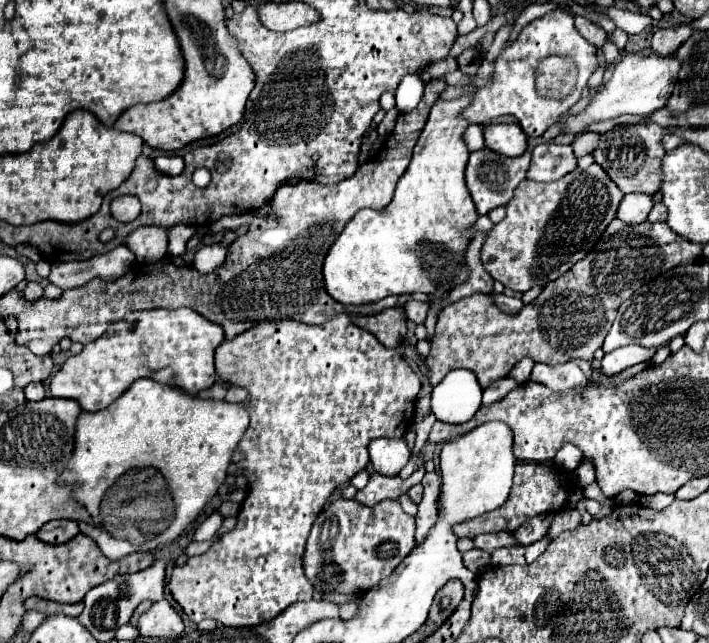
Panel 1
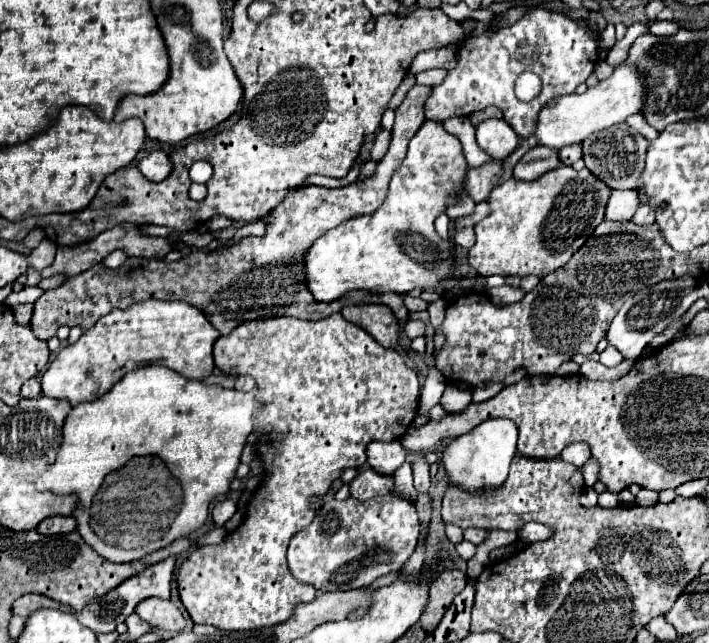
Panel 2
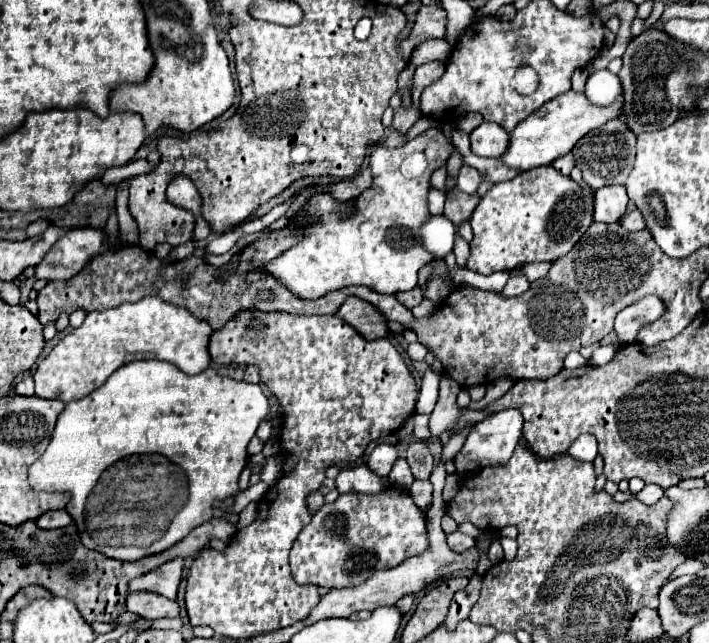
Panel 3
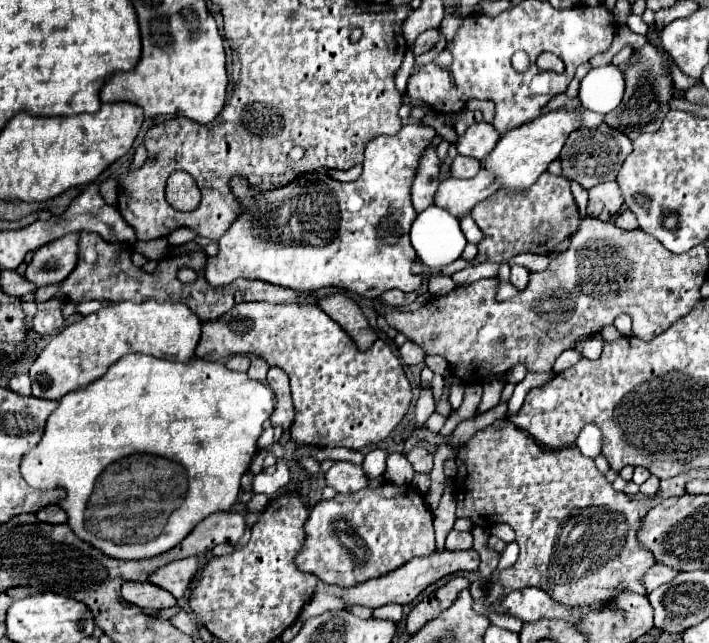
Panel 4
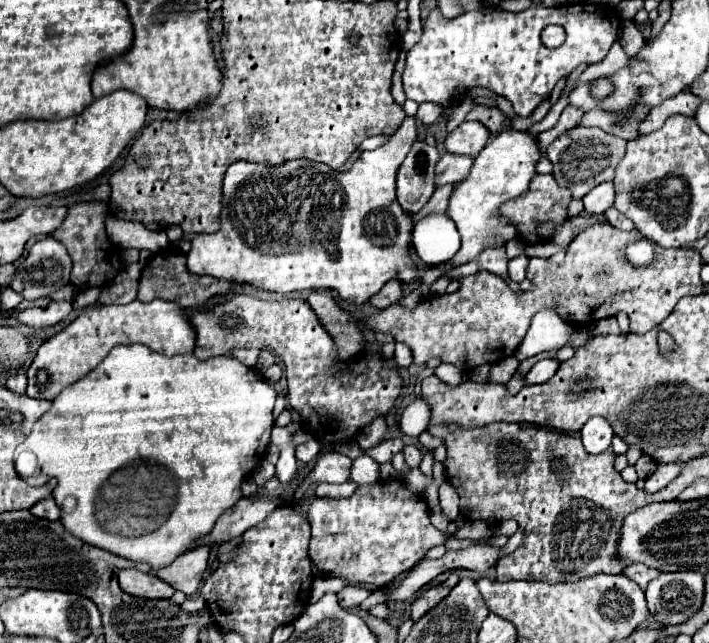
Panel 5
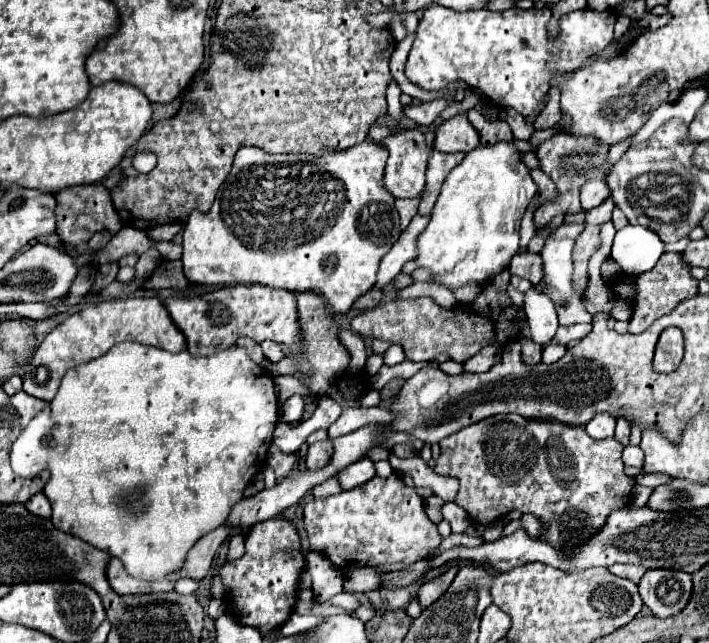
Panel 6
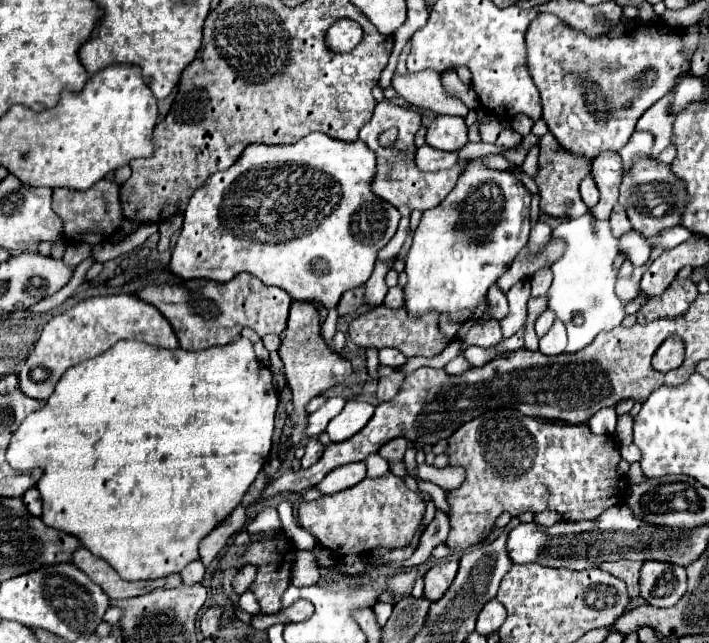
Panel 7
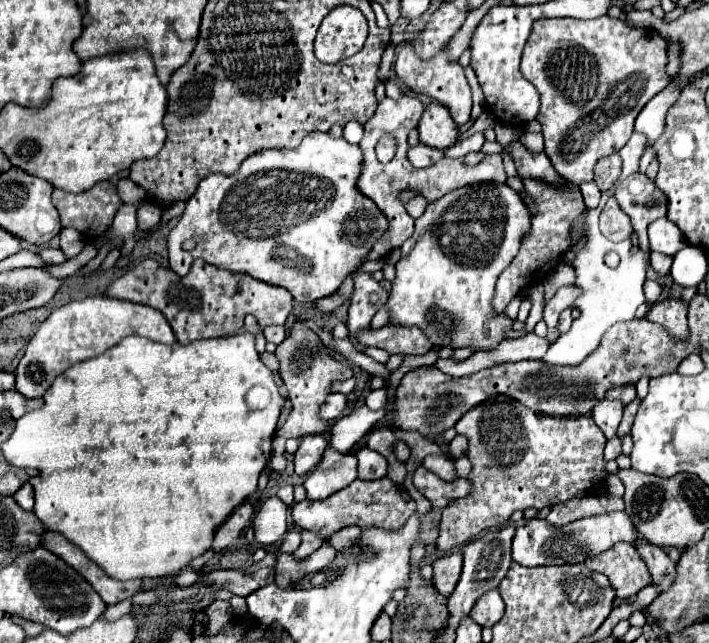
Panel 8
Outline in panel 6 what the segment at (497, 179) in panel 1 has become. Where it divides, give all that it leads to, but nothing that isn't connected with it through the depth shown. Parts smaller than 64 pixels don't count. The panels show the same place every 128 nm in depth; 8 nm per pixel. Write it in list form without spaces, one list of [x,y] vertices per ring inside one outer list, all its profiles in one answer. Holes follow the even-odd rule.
[[[432,150],[430,162],[428,162],[428,172],[426,172],[426,182],[428,184],[426,184],[426,192],[424,192],[424,198],[422,198],[420,208],[418,208],[420,214],[430,214],[432,212],[442,182],[446,180],[446,176],[450,174],[450,170],[456,168],[462,160],[464,160],[462,152],[444,154],[444,152]]]

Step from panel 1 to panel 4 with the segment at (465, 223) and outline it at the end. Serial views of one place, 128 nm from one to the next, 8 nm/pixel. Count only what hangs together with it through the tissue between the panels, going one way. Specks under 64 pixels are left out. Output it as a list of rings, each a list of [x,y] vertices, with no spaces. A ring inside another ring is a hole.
[[[408,124],[392,136],[378,136],[376,140],[370,140],[364,154],[364,170],[354,182],[336,182],[328,174],[310,174],[296,178],[284,188],[264,192],[258,196],[258,200],[246,180],[234,178],[232,192],[240,198],[242,206],[246,206],[246,212],[240,214],[238,220],[220,238],[220,254],[208,258],[206,280],[212,286],[226,286],[236,278],[256,278],[296,292],[340,288],[366,298],[372,294],[370,300],[392,288],[402,292],[418,290],[422,278],[414,276],[410,270],[416,260],[416,252],[410,244],[410,226],[416,216],[410,200],[410,184],[414,182],[414,172],[418,170],[418,156],[422,156],[436,135],[432,127]],[[250,204],[262,204],[260,212],[248,216]]]

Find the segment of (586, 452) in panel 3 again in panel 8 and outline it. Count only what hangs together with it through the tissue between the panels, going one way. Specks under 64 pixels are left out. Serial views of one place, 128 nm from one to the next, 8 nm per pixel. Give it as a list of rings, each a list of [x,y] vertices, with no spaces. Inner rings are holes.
[[[602,400],[592,410],[592,418],[594,418],[596,426],[604,432],[604,436],[608,440],[616,436],[616,428],[622,420],[622,412],[624,412],[624,404],[620,400]]]

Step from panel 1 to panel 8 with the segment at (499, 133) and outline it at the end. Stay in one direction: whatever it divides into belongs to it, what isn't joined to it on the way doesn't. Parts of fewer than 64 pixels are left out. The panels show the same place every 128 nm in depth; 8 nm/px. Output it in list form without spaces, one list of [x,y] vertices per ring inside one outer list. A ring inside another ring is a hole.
[[[432,102],[424,114],[422,120],[418,122],[418,132],[420,132],[420,142],[438,150],[446,150],[452,144],[456,144],[460,132],[458,124],[454,124],[450,112],[438,104]]]

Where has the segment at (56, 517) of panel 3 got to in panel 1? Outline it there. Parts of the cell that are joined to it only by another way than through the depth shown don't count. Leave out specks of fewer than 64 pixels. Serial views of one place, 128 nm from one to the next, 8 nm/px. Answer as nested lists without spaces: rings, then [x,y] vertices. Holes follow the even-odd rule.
[[[54,520],[54,522],[48,522],[44,524],[40,530],[38,530],[38,538],[42,542],[48,542],[48,544],[64,544],[68,540],[72,540],[76,534],[78,534],[78,524],[72,522],[72,520]]]

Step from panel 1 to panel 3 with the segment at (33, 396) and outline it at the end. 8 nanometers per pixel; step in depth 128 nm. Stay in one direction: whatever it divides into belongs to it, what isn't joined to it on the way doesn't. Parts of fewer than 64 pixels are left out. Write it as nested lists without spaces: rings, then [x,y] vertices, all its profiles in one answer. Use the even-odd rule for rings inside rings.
[[[26,376],[16,384],[16,394],[34,396],[34,380],[32,380],[32,376]]]

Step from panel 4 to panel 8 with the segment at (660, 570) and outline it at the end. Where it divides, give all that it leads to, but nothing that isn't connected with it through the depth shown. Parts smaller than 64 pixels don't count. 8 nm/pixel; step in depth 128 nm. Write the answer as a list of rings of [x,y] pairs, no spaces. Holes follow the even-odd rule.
[[[616,544],[598,558],[586,560],[585,564],[589,570],[607,576],[617,597],[622,600],[628,600],[650,584],[650,572],[638,556],[638,550],[630,544]]]

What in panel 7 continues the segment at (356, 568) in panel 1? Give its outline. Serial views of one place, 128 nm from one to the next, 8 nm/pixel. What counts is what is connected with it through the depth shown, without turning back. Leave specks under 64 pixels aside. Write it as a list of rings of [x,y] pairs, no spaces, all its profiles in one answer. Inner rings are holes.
[[[386,472],[380,478],[364,478],[360,484],[322,496],[314,502],[302,502],[298,518],[300,524],[322,544],[322,548],[340,552],[334,554],[344,558],[346,554],[366,556],[376,548],[406,548],[422,526],[426,512],[424,500],[412,492],[402,478]]]

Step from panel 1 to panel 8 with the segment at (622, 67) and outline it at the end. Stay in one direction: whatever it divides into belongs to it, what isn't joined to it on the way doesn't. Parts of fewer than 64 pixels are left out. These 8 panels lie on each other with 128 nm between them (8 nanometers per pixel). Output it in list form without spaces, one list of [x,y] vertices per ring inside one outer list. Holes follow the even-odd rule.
[[[470,184],[446,194],[442,200],[428,204],[416,220],[416,230],[402,246],[402,258],[396,264],[396,280],[388,296],[390,320],[402,326],[418,326],[434,346],[492,350],[504,340],[504,332],[512,330],[512,320],[492,312],[494,286],[500,272],[518,254],[522,236],[530,232],[530,210],[520,194],[508,184]]]

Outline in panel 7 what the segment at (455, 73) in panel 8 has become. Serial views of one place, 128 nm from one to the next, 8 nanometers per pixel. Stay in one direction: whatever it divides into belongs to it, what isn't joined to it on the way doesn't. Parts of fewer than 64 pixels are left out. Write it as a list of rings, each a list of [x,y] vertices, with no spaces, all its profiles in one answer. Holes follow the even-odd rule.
[[[432,70],[394,76],[392,88],[414,108],[428,108],[436,114],[450,114],[462,118],[468,114],[468,108],[458,98],[444,92],[440,74]]]

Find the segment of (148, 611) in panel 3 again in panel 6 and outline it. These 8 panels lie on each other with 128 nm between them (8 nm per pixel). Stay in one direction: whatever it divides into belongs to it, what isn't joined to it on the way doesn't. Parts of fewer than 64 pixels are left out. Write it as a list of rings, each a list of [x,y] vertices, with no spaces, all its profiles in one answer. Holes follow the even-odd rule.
[[[112,558],[108,564],[108,582],[110,586],[118,592],[118,594],[140,594],[140,592],[170,592],[174,590],[174,582],[162,578],[156,582],[142,582],[142,580],[134,580],[122,566],[122,562],[118,558]]]

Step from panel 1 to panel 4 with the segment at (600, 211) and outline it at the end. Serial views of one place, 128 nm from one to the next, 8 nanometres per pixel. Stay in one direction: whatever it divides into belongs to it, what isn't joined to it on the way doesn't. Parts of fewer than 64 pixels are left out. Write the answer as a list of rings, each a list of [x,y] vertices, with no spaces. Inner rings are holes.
[[[544,172],[526,192],[496,192],[484,202],[478,202],[470,216],[478,224],[478,228],[484,232],[484,238],[478,244],[478,256],[472,262],[458,258],[452,264],[444,266],[441,273],[452,276],[468,266],[476,266],[480,262],[506,262],[510,256],[518,256],[524,252],[534,254],[550,254],[556,250],[560,242],[574,236],[574,232],[580,226],[580,212],[576,206],[576,200],[570,192],[570,182],[562,176],[554,176],[550,172]]]

